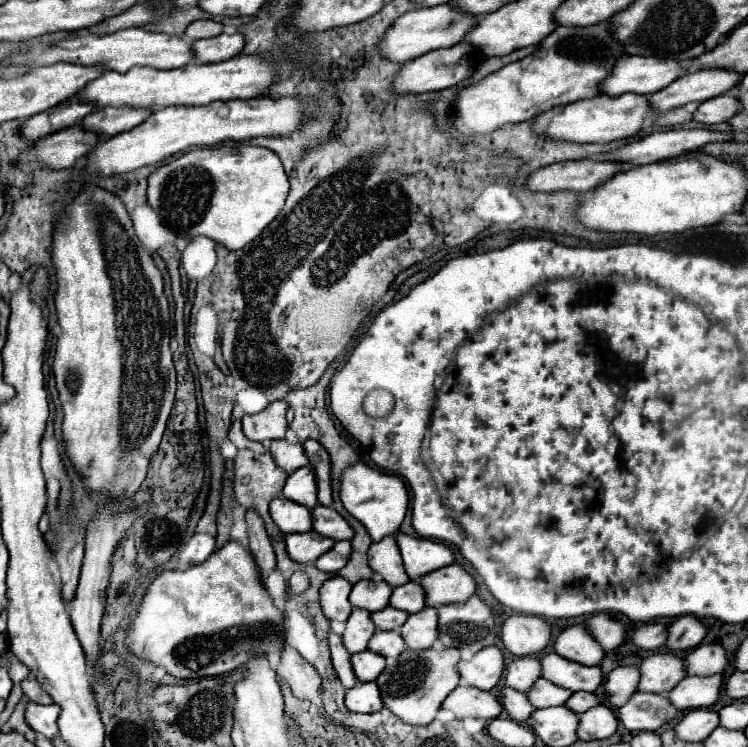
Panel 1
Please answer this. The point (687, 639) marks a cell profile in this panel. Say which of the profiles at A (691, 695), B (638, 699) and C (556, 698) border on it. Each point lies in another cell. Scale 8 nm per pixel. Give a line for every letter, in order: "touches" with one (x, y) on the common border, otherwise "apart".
A: apart
B: apart
C: apart

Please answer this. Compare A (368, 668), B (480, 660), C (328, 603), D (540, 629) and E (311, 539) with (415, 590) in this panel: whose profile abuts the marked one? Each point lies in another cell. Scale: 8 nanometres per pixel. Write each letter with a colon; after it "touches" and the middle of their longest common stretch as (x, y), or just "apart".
A: apart
B: apart
C: apart
D: apart
E: apart

